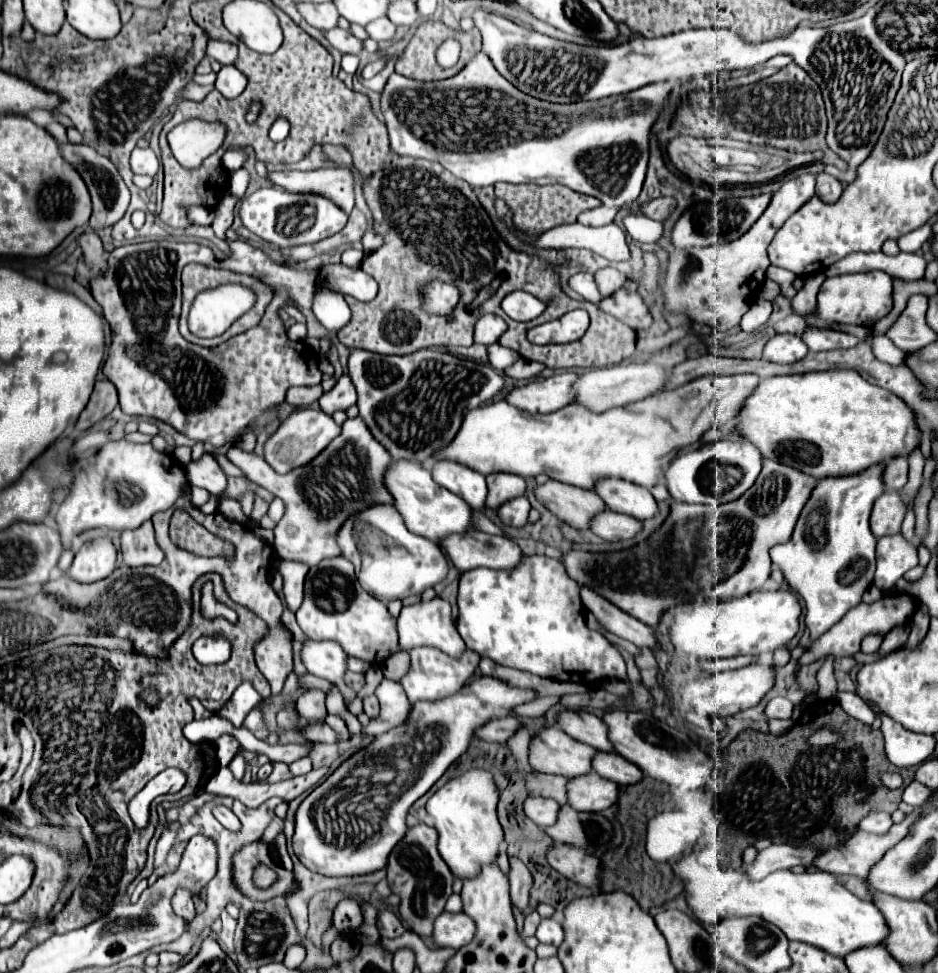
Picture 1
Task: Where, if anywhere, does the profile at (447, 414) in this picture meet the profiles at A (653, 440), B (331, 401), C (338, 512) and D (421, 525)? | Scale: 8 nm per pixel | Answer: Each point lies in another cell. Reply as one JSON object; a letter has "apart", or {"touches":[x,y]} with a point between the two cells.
{"A":{"touches":[457,430]},"B":{"touches":[353,387]},"C":{"touches":[375,437]},"D":{"touches":[411,459]}}

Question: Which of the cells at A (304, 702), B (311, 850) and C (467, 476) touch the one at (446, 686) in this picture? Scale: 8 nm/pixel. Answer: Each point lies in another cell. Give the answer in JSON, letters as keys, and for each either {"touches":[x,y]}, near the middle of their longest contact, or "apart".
{"A":"apart","B":{"touches":[446,697]},"C":"apart"}

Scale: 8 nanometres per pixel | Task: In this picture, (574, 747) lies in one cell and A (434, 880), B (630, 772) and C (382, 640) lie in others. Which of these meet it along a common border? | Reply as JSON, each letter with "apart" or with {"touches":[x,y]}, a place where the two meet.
{"A":"apart","B":{"touches":[591,761]},"C":"apart"}

